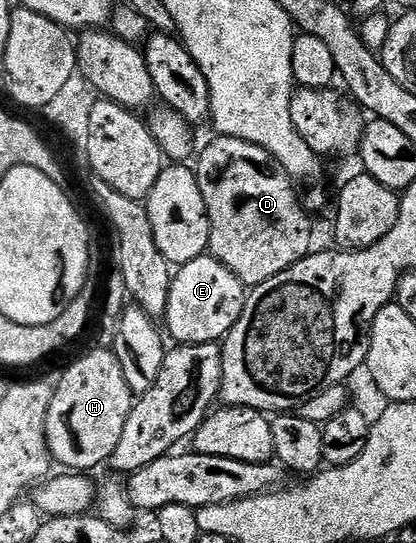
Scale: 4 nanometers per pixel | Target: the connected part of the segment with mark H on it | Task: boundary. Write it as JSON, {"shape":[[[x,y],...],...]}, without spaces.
{"shape":[[[94,349],[81,355],[61,375],[53,387],[53,400],[47,409],[45,436],[50,456],[73,473],[89,473],[92,467],[108,464],[123,425],[131,413],[135,396],[123,377],[123,365],[109,349]]]}

